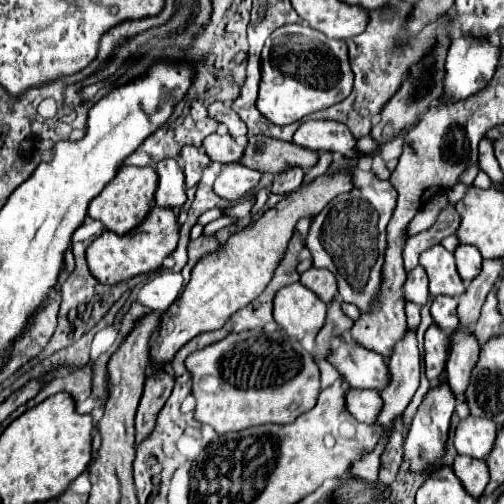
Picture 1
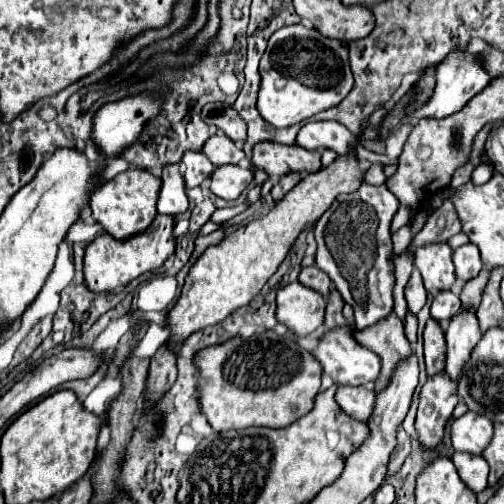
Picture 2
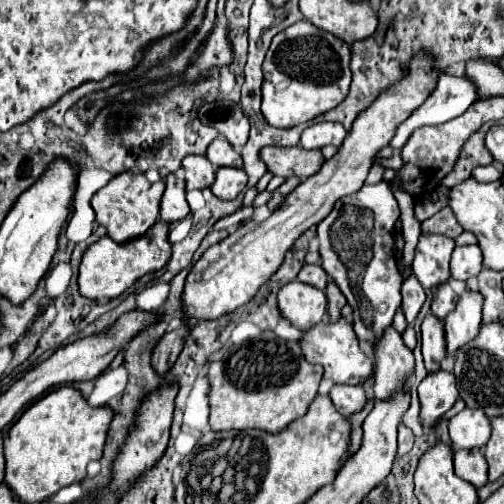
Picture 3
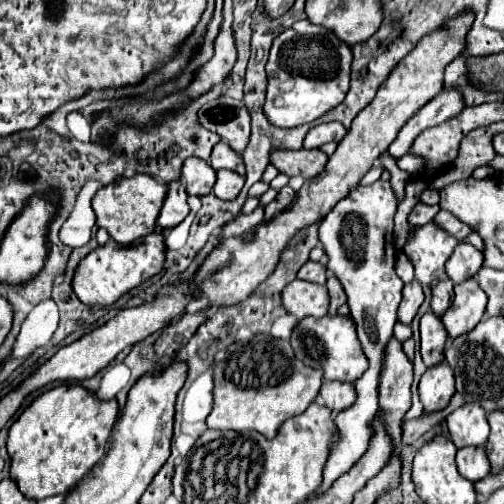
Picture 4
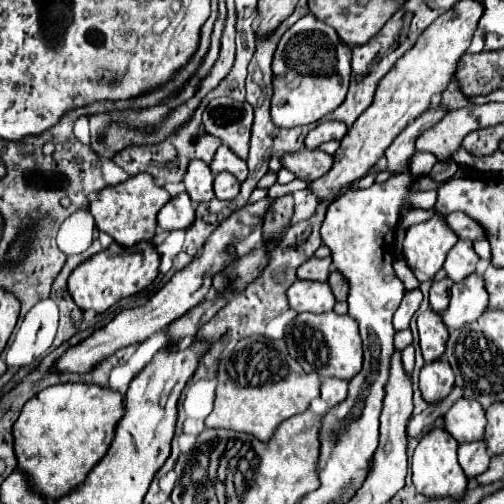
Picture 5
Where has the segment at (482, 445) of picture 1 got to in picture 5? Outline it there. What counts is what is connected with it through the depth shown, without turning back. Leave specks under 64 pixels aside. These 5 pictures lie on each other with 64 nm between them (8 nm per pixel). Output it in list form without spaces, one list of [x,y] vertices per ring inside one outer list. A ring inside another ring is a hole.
[[[460,398],[444,416],[446,430],[456,438],[458,444],[484,440],[486,416],[484,408],[476,400]]]

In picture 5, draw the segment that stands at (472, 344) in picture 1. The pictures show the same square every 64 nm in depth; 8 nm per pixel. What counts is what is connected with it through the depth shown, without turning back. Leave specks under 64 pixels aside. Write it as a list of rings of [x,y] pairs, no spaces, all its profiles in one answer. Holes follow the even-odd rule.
[[[470,274],[462,282],[452,286],[450,306],[442,314],[448,328],[462,328],[464,324],[476,322],[488,308],[488,292],[480,274]]]

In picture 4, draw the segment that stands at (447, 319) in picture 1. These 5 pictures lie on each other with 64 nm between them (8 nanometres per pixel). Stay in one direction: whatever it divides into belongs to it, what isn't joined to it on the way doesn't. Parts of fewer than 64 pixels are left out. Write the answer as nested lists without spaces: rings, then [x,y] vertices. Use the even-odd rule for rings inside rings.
[[[442,280],[432,288],[432,312],[436,316],[444,316],[444,312],[450,308],[452,292],[454,292],[452,280]]]

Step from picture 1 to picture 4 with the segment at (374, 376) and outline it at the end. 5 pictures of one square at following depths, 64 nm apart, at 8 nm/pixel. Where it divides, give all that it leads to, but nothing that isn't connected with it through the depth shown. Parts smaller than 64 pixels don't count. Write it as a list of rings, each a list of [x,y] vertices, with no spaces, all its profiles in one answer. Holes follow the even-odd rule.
[[[324,316],[318,320],[304,318],[290,340],[296,356],[300,356],[300,360],[306,366],[324,370],[324,380],[354,384],[368,370],[368,358],[362,352],[362,346],[356,336],[356,326],[352,324],[350,318],[344,316]]]

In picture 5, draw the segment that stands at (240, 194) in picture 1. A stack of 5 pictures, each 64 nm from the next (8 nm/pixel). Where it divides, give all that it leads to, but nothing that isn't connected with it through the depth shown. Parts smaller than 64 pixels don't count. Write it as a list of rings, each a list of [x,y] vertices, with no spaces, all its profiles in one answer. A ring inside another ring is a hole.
[[[220,172],[214,178],[214,194],[218,200],[234,200],[238,192],[240,192],[240,182],[236,180],[236,176],[228,172]]]

